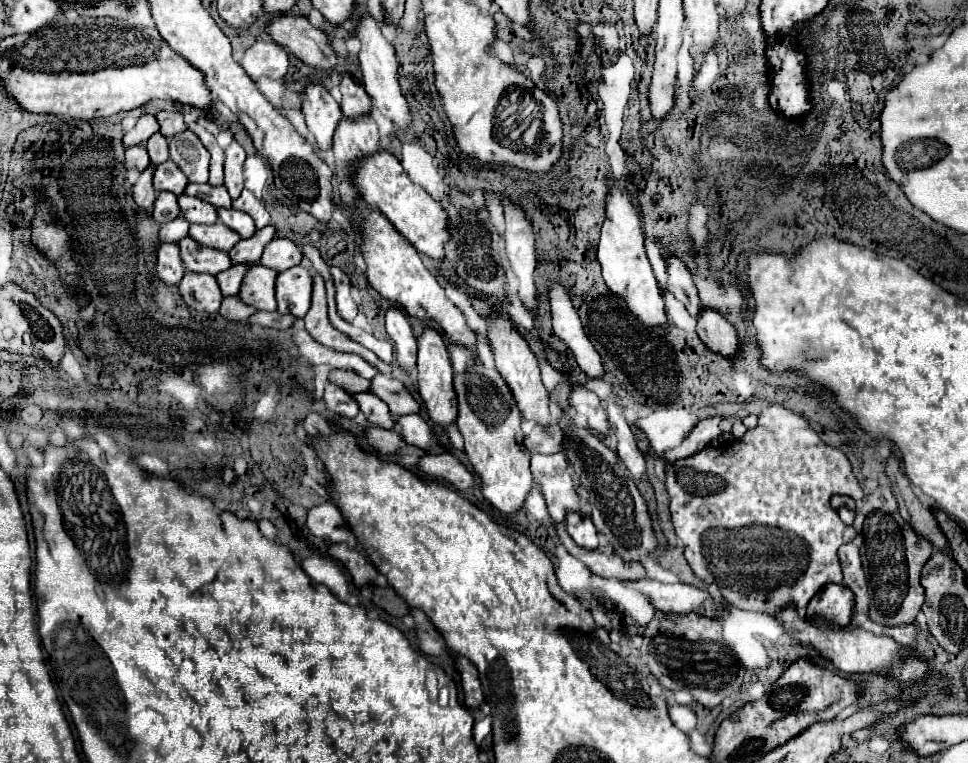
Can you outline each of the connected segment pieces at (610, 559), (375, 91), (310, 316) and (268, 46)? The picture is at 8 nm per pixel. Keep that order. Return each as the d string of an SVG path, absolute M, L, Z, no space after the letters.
M556 523L556 533L562 541L562 545L568 549L570 555L574 555L576 559L580 559L592 573L600 575L600 577L614 577L614 579L640 579L646 577L646 569L640 563L624 563L620 557L614 555L612 547L598 547L594 551L588 551L584 547L576 547L576 543L572 543L570 535L566 533L564 523Z
M364 15L364 19L358 23L356 37L362 41L362 49L358 53L358 59L360 59L360 69L362 69L362 77L364 77L364 87L366 87L368 95L374 99L374 107L384 117L388 117L400 131L406 131L412 123L412 117L408 111L408 103L406 103L406 99L400 91L400 85L398 85L398 61L394 55L394 47L384 39L378 21L370 15Z
M310 269L310 275L312 275L312 305L310 305L310 311L304 317L306 331L318 343L322 343L324 347L330 347L330 349L342 351L342 353L356 353L364 361L368 361L372 367L376 367L382 375L390 375L392 373L392 365L382 363L380 359L376 359L376 355L372 355L372 351L368 351L366 347L360 347L360 343L352 343L350 339L344 339L344 335L340 335L340 331L336 331L328 323L324 279L316 271L312 271L312 269Z
M254 43L244 57L240 59L240 65L244 71L252 77L252 81L258 81L260 77L268 79L282 79L288 71L288 51L276 43Z

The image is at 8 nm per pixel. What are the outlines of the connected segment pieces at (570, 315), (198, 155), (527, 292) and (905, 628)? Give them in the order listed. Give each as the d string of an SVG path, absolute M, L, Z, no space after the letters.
M558 283L550 287L550 307L552 307L554 333L570 347L582 371L586 371L590 377L600 377L604 373L600 355L590 343L590 339L586 337L580 317L572 307L572 301L566 289Z
M182 131L170 139L170 161L174 161L182 173L188 177L188 183L208 183L208 163L210 155L206 147L200 143L200 139L192 131Z
M506 203L506 253L512 263L512 271L516 273L520 281L520 297L524 301L524 307L534 311L538 307L536 301L536 283L534 283L534 269L536 269L536 257L534 257L534 233L530 221L524 217L524 211L516 205Z
M914 624L902 625L897 627L884 627L882 635L892 637L900 645L912 645L916 639L916 627Z

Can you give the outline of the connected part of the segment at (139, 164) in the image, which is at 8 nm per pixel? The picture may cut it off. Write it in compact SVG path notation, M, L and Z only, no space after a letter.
M136 145L136 147L128 147L126 149L126 169L138 169L140 173L144 171L144 167L150 165L148 153L144 151L144 145Z

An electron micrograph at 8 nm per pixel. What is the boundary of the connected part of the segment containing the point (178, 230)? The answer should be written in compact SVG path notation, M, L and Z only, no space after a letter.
M180 215L180 217L176 217L176 219L172 219L170 223L166 223L166 225L162 225L162 229L160 229L160 233L158 233L158 237L160 237L160 241L162 243L178 243L182 237L186 237L188 235L188 221Z

